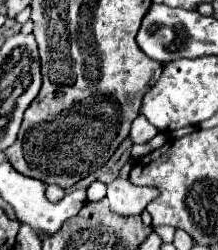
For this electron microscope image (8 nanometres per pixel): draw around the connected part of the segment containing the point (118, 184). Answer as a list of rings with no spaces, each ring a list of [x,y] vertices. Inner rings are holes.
[[[117,178],[107,186],[107,200],[111,204],[111,210],[121,216],[141,214],[147,208],[147,204],[157,196],[157,188],[139,188],[123,178]]]

